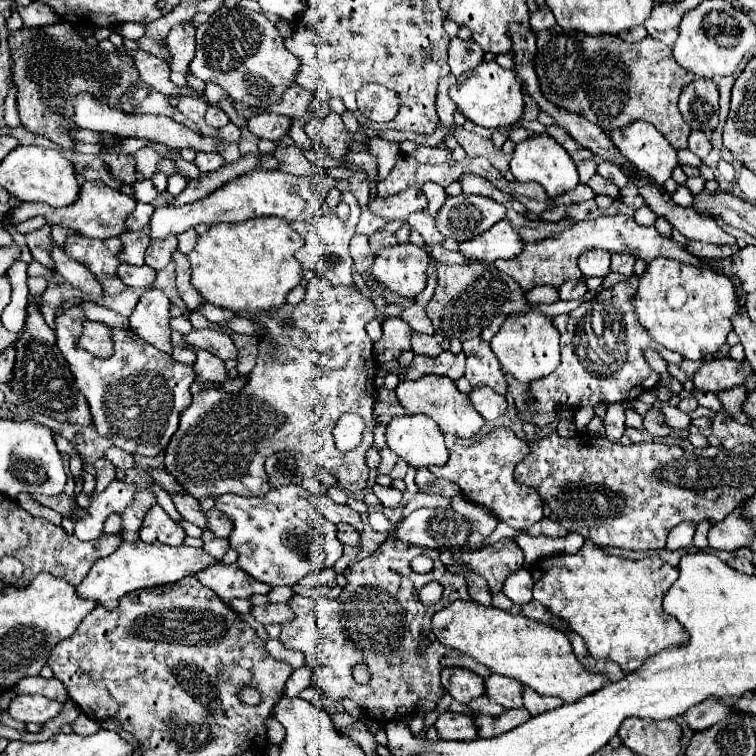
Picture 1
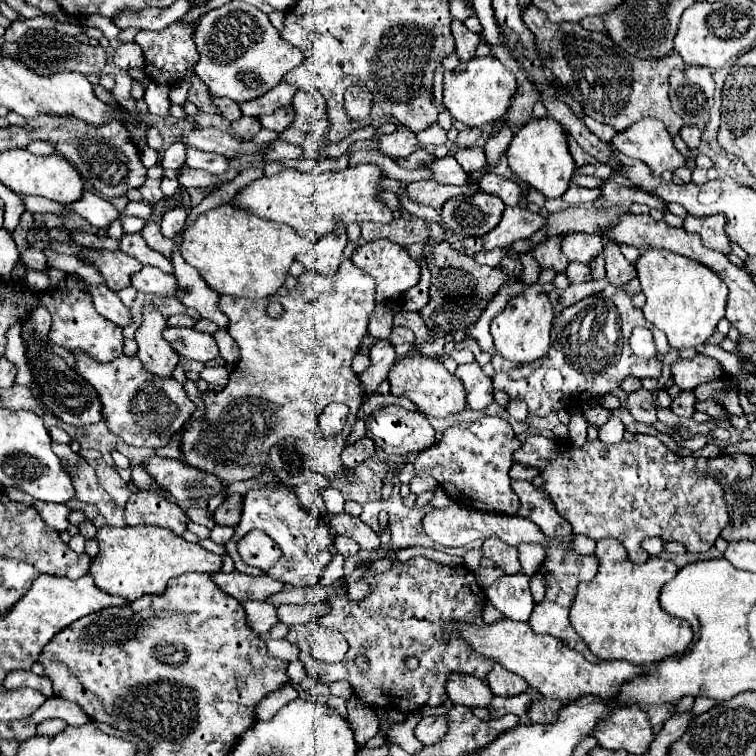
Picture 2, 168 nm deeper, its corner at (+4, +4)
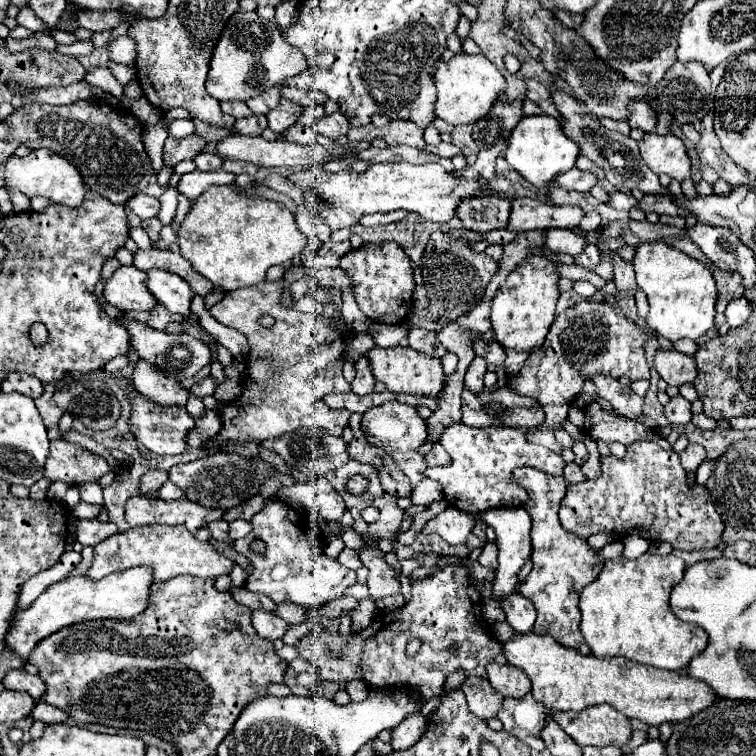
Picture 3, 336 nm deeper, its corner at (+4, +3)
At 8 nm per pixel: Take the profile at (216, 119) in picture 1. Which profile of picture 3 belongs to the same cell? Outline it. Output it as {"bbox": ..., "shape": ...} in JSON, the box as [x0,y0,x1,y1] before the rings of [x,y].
{"bbox":[220,102,252,118],"shape":[[[220,102],[220,108],[226,114],[234,116],[234,118],[248,118],[248,116],[252,116],[252,110],[244,102]]]}

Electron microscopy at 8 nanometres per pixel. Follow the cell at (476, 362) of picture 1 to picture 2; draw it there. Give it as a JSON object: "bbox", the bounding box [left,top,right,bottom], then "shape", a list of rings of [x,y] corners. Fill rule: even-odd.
{"bbox":[492,279,670,417],"shape":[[[638,279],[628,283],[628,289],[620,289],[608,285],[602,293],[586,297],[562,313],[558,313],[552,321],[552,343],[546,357],[536,359],[526,365],[518,365],[510,373],[496,373],[492,383],[496,389],[508,393],[510,399],[522,399],[528,405],[530,415],[546,417],[560,409],[582,407],[594,397],[606,395],[610,389],[618,389],[618,383],[626,377],[658,377],[660,375],[660,359],[642,359],[636,357],[628,345],[628,337],[634,327],[648,327],[654,333],[658,349],[670,349],[666,335],[652,327],[632,305],[632,297],[640,291]],[[602,327],[612,327],[612,343],[606,339],[606,333],[600,333]]]}

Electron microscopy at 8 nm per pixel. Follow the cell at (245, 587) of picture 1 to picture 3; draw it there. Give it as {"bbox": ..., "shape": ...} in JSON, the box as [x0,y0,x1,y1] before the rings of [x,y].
{"bbox":[230,586,276,612],"shape":[[[236,586],[230,588],[230,594],[232,594],[232,598],[234,598],[238,604],[248,606],[248,608],[252,608],[252,610],[256,610],[256,608],[262,608],[262,610],[268,610],[268,612],[274,612],[274,610],[276,610],[276,604],[274,604],[268,596],[264,596],[264,594],[250,592],[250,590],[246,590],[246,588],[236,588]]]}

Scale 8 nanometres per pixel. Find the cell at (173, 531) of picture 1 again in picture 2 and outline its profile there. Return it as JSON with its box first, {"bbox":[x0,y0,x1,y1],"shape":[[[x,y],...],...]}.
{"bbox":[124,491,190,535],"shape":[[[150,491],[132,493],[124,507],[124,517],[126,517],[126,525],[134,527],[148,523],[148,525],[166,527],[176,535],[182,535],[190,521],[182,507]]]}

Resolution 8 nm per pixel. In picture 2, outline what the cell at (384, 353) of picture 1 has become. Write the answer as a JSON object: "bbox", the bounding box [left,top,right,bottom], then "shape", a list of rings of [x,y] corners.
{"bbox":[360,339,396,395],"shape":[[[380,339],[372,345],[368,357],[370,357],[370,367],[364,373],[360,373],[360,385],[364,387],[366,395],[372,395],[378,389],[378,385],[386,379],[390,367],[396,361],[396,353],[388,341]]]}

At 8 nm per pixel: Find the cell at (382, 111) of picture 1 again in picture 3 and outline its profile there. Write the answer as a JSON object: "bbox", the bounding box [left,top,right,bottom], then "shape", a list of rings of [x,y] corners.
{"bbox":[316,110,350,140],"shape":[[[338,110],[338,112],[330,114],[330,116],[320,118],[320,122],[318,122],[318,126],[316,126],[316,128],[318,128],[318,132],[320,132],[322,136],[328,136],[328,138],[336,140],[336,138],[340,138],[340,136],[346,136],[346,134],[348,134],[350,124],[348,124],[348,120],[342,116],[342,112]]]}

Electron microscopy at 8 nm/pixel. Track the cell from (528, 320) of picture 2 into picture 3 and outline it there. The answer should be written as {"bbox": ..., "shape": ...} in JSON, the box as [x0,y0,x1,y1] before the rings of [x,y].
{"bbox":[492,256,558,352],"shape":[[[540,256],[528,258],[516,268],[492,300],[492,330],[496,342],[518,352],[532,352],[542,346],[550,324],[554,322],[554,308],[558,300],[558,274],[554,266]]]}

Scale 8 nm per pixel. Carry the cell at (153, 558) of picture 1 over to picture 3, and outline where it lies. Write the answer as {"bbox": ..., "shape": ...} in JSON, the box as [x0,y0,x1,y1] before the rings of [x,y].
{"bbox":[86,524,234,582],"shape":[[[160,524],[136,526],[126,532],[118,532],[102,540],[94,546],[94,562],[86,576],[92,580],[100,580],[112,572],[124,572],[132,566],[148,566],[152,568],[154,582],[170,580],[178,574],[192,574],[200,578],[216,578],[220,574],[230,574],[234,562],[220,554],[212,544],[200,542],[186,528],[172,528]]]}

